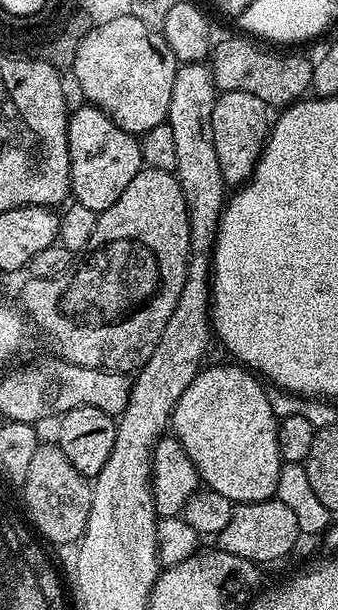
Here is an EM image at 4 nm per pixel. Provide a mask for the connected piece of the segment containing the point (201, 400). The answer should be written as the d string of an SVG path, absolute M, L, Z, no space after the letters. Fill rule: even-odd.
M226 362L220 367L204 366L200 370L185 393L181 393L171 414L169 427L174 438L185 449L189 461L193 461L206 490L221 493L221 497L225 497L232 505L265 501L274 496L277 477L284 464L277 445L279 419L271 408L271 399L266 391L268 388L246 367Z

